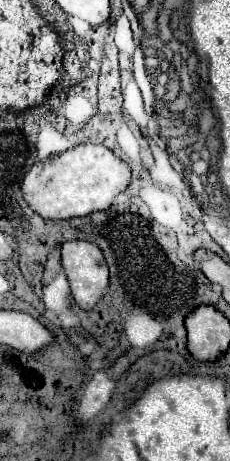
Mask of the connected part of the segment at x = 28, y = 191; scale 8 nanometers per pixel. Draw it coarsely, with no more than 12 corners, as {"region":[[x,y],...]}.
{"region":[[78,145],[22,179],[42,219],[110,207],[130,183],[104,145]]}

